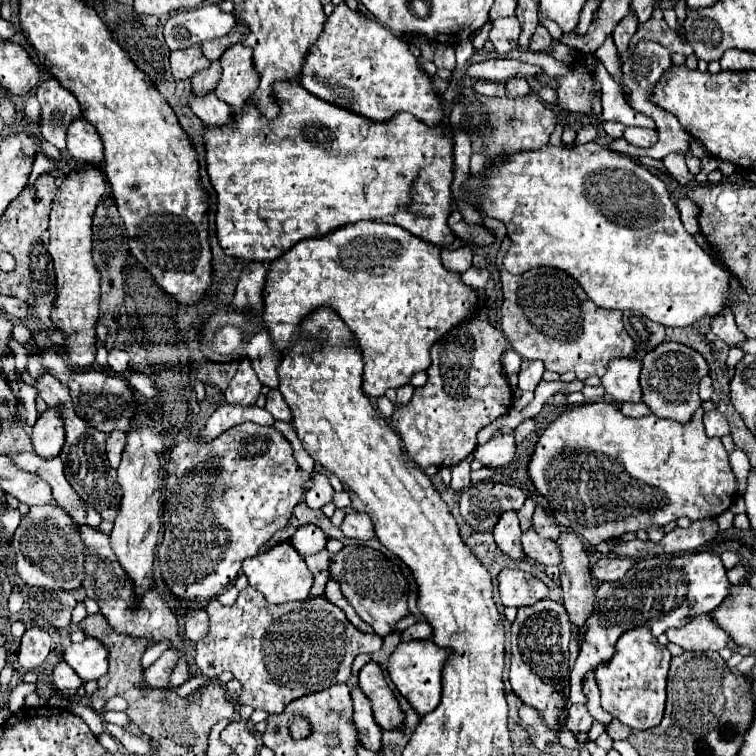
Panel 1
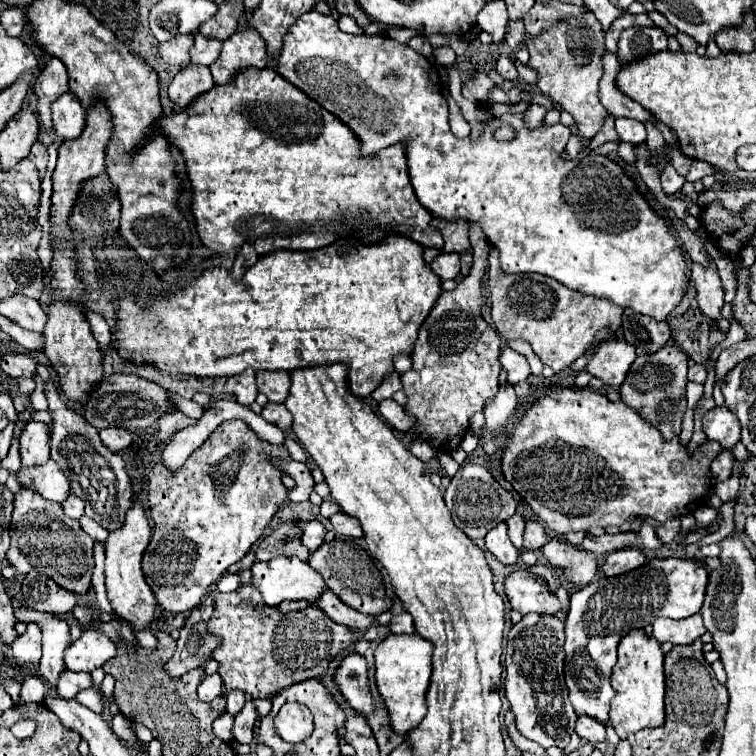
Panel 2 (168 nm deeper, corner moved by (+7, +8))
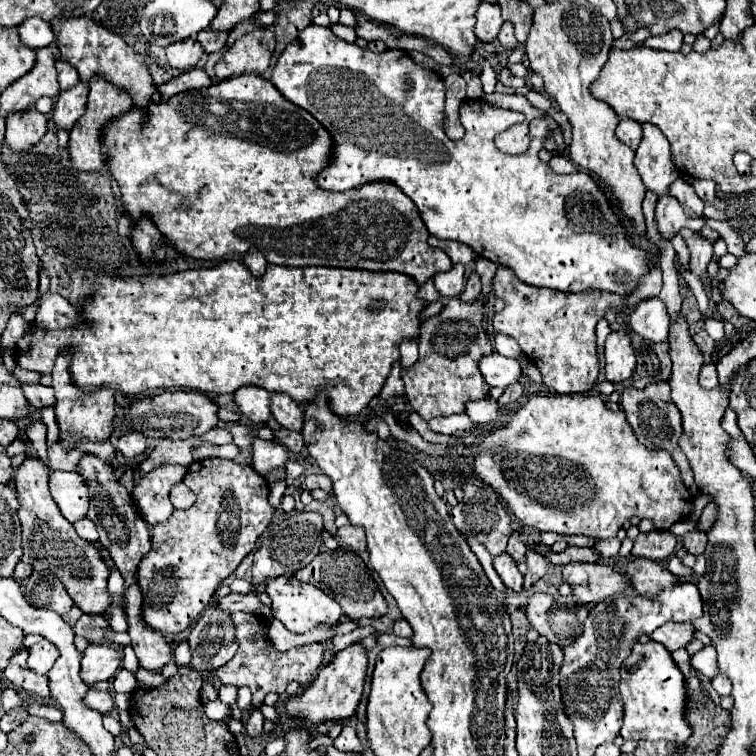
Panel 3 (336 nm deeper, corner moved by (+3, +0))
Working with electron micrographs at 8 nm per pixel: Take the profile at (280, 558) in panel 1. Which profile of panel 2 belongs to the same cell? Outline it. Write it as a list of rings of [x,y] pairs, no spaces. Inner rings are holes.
[[[279,556],[269,562],[255,562],[251,566],[251,572],[253,572],[253,586],[263,594],[263,600],[269,606],[279,606],[283,600],[307,600],[309,604],[313,604],[321,598],[321,592],[327,590],[321,574],[317,574],[307,562],[293,556],[291,558]]]

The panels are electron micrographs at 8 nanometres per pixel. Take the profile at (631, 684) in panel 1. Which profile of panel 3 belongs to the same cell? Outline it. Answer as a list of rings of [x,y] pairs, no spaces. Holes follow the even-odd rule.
[[[657,642],[633,646],[631,656],[621,664],[621,698],[625,704],[625,720],[621,736],[625,740],[671,740],[685,742],[691,736],[689,724],[683,720],[685,686],[683,674],[675,666],[669,650]]]

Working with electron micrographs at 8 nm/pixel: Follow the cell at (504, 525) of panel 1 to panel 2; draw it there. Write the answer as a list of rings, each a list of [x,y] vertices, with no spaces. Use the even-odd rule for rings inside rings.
[[[501,522],[493,528],[493,532],[489,532],[485,536],[485,548],[505,566],[513,566],[519,558],[519,550],[511,544],[509,536],[507,536],[507,524]]]

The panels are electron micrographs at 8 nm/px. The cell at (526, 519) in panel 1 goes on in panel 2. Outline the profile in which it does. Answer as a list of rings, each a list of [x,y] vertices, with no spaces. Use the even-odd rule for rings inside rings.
[[[515,514],[507,520],[507,534],[517,550],[521,550],[521,544],[523,544],[523,530],[525,530],[525,522],[521,514]]]

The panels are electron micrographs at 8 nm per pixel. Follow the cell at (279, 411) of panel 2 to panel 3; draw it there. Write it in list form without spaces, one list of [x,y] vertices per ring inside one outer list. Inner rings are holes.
[[[281,426],[279,430],[275,430],[275,438],[285,446],[289,448],[293,454],[299,454],[301,448],[303,448],[303,436],[295,430],[289,430],[285,426]]]

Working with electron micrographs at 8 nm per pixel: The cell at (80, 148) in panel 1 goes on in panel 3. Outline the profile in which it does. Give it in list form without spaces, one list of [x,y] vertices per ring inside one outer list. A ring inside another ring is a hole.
[[[77,84],[59,94],[59,100],[53,108],[53,124],[59,130],[71,132],[77,120],[85,114],[87,106],[87,84]]]

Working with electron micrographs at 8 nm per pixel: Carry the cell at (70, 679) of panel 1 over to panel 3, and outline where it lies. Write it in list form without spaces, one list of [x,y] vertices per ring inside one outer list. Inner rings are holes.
[[[91,686],[89,692],[85,694],[85,704],[87,704],[91,710],[105,712],[105,714],[115,706],[115,702],[113,702],[113,698],[111,698],[109,692],[101,692],[101,690],[93,688],[93,686]]]

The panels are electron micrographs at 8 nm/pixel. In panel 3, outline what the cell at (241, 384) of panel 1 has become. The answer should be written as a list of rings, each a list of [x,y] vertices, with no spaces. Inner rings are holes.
[[[241,386],[233,396],[241,414],[247,416],[253,424],[265,424],[267,418],[271,416],[269,392],[265,388]]]

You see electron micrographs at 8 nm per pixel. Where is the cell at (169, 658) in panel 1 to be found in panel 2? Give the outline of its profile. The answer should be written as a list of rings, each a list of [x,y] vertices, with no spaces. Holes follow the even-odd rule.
[[[199,622],[193,628],[181,628],[181,636],[177,640],[177,650],[173,658],[163,666],[171,676],[183,676],[193,668],[201,668],[211,658],[213,650],[219,648],[217,636],[209,634],[207,622]]]

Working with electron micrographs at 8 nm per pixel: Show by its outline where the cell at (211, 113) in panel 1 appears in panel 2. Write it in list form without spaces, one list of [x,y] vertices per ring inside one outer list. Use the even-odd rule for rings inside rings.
[[[187,64],[183,66],[177,76],[171,80],[169,84],[169,98],[175,104],[181,104],[181,108],[185,108],[187,104],[191,104],[199,94],[211,90],[215,86],[211,72],[207,66],[199,66],[199,64]]]

